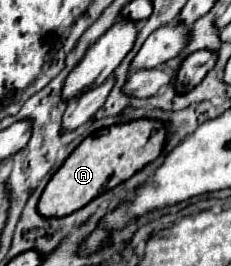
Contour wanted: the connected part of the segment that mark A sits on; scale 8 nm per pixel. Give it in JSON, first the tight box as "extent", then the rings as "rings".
{"extent":[38,118,166,218],"rings":[[[146,118],[132,120],[128,124],[116,124],[108,130],[102,130],[98,136],[88,136],[46,184],[38,200],[38,214],[44,218],[62,218],[84,208],[98,194],[112,190],[132,174],[142,170],[146,164],[156,160],[162,152],[164,140],[166,134],[162,130],[162,122]]]}

